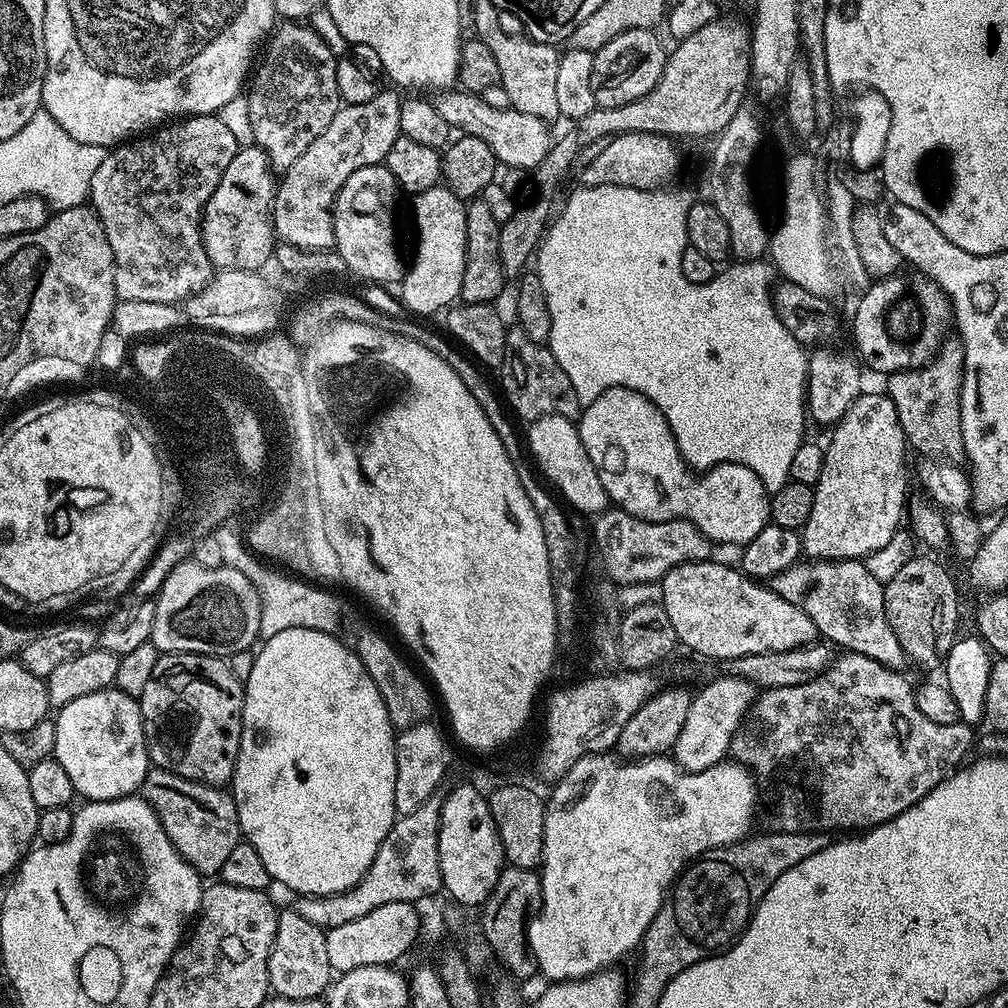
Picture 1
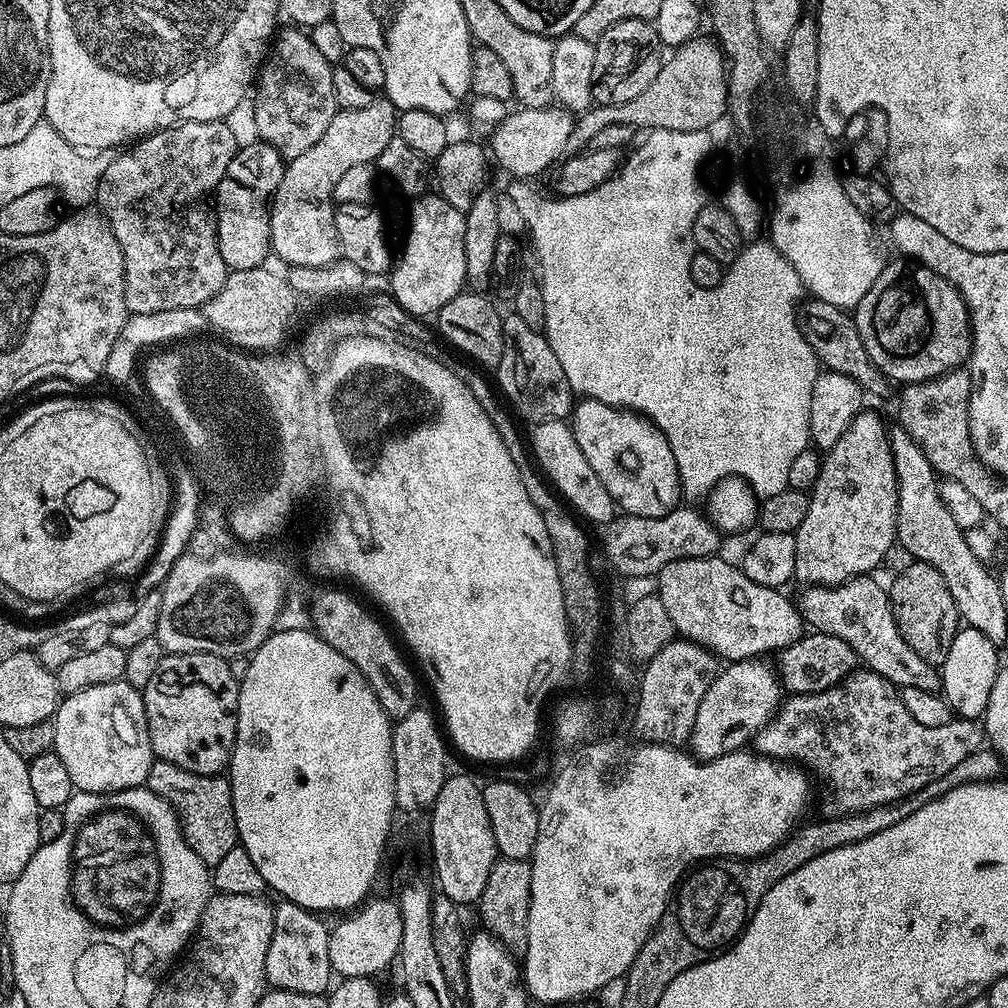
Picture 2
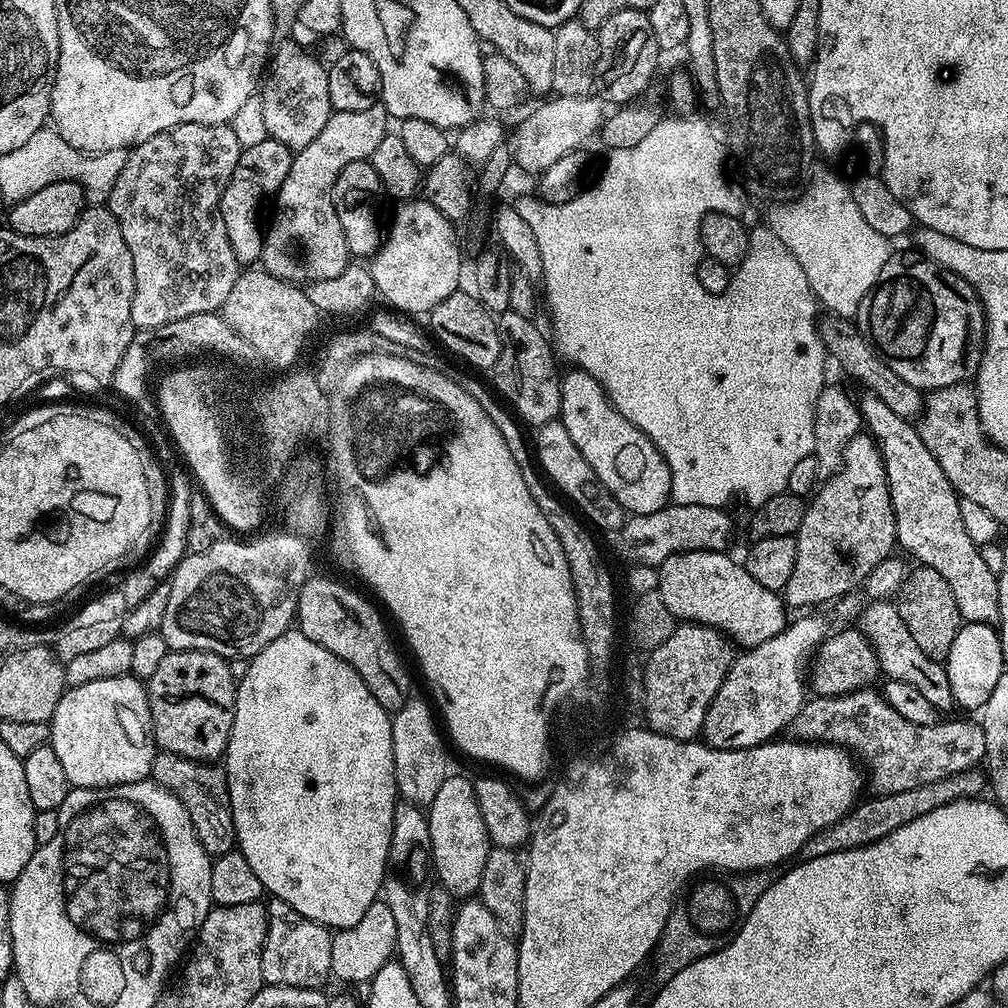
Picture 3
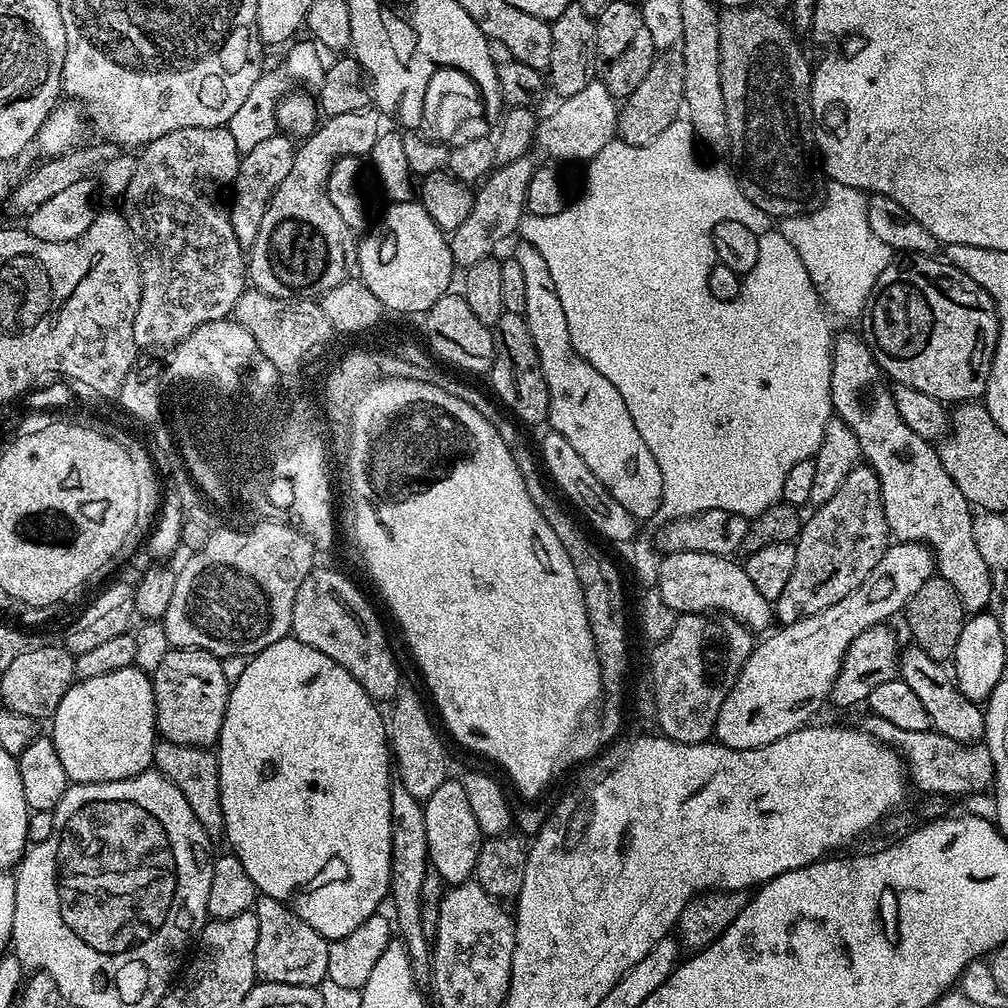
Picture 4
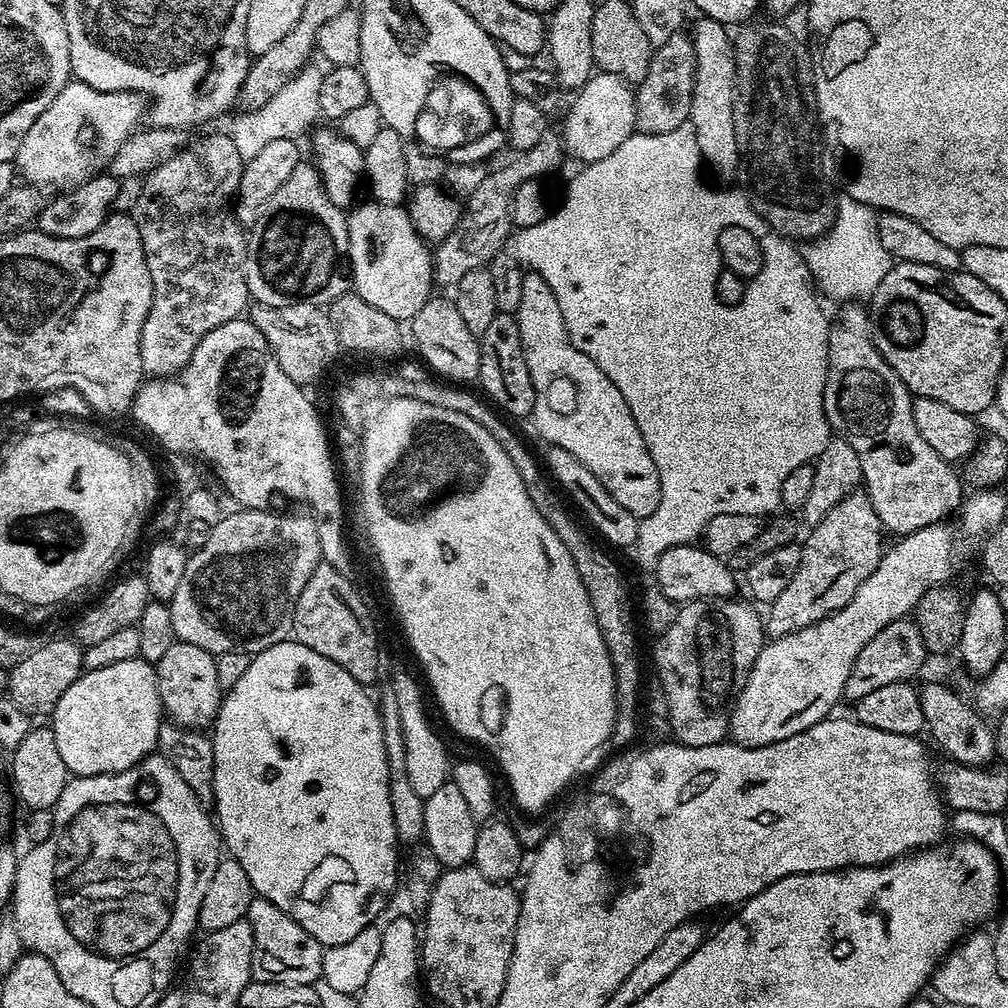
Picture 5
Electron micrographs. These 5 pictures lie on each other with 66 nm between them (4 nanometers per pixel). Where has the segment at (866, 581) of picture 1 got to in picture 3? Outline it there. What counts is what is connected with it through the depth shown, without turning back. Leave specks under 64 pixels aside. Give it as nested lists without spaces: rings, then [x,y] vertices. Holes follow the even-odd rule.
[[[887,599],[869,603],[867,606],[869,608],[861,614],[858,627],[876,651],[881,673],[888,680],[906,682],[914,686],[914,690],[921,692],[930,702],[930,706],[936,708],[937,713],[944,714],[948,707],[952,708],[954,703],[945,665],[922,654],[918,642],[914,642],[914,637],[910,635],[910,630],[906,630],[906,622],[902,622],[902,614],[896,609],[895,603]]]

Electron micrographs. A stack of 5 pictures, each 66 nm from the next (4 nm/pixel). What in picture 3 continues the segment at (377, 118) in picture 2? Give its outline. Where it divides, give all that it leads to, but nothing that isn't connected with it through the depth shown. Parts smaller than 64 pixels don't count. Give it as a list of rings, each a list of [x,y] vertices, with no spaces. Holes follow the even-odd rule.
[[[373,102],[370,110],[342,110],[341,112],[333,112],[331,118],[326,122],[326,126],[322,126],[322,131],[314,138],[314,142],[309,142],[308,145],[302,146],[293,155],[292,165],[290,166],[290,174],[286,174],[286,182],[282,182],[282,186],[276,191],[274,203],[276,209],[272,212],[272,221],[267,221],[266,231],[264,233],[264,249],[260,255],[262,261],[263,271],[268,272],[278,280],[284,280],[287,284],[294,284],[297,286],[309,286],[322,282],[324,279],[335,278],[342,274],[350,263],[350,253],[346,246],[346,234],[342,234],[342,222],[338,222],[338,214],[334,210],[334,202],[332,201],[332,187],[338,178],[338,174],[342,174],[342,170],[346,170],[346,166],[350,166],[350,162],[355,160],[371,160],[374,154],[374,149],[378,147],[378,142],[382,142],[382,138],[389,135],[390,117],[383,104]]]

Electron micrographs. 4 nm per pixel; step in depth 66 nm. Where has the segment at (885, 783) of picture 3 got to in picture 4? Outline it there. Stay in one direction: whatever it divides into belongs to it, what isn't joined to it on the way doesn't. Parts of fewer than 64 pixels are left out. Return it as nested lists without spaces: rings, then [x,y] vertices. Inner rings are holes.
[[[869,715],[867,719],[868,721],[862,724],[863,731],[900,753],[906,765],[907,779],[915,787],[917,784],[924,794],[951,798],[951,796],[968,796],[971,792],[984,792],[987,788],[989,791],[993,787],[994,769],[988,748],[960,744],[954,738],[946,738],[946,734],[935,730],[927,732],[898,730],[894,722],[886,722],[886,718],[881,716]]]

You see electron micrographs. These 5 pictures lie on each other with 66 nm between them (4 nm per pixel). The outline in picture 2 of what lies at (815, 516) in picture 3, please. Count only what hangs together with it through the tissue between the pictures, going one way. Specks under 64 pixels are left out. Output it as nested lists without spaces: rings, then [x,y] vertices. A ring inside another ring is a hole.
[[[861,410],[858,415],[854,418],[854,422],[850,422],[850,426],[846,426],[846,434],[842,434],[842,438],[838,438],[838,442],[834,442],[832,448],[827,449],[826,455],[823,457],[820,473],[818,474],[818,482],[812,487],[811,493],[808,497],[808,509],[806,510],[806,519],[802,522],[802,526],[798,526],[798,530],[794,533],[796,538],[796,557],[794,558],[794,566],[796,567],[796,575],[794,577],[795,583],[800,583],[800,586],[831,586],[834,584],[844,584],[848,580],[853,580],[855,576],[866,576],[869,575],[884,560],[884,555],[891,550],[892,544],[897,543],[896,539],[896,515],[898,514],[898,478],[896,477],[896,467],[894,466],[894,454],[892,453],[892,441],[890,439],[890,428],[889,425],[884,425],[884,420],[876,412],[868,412],[869,410]]]

